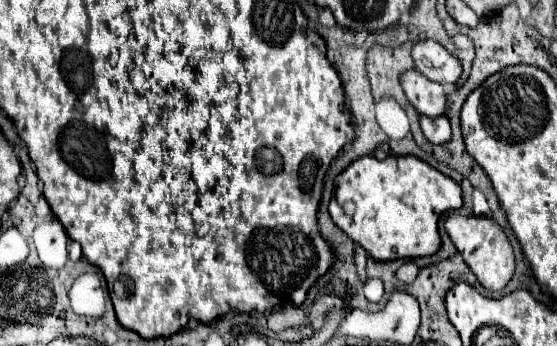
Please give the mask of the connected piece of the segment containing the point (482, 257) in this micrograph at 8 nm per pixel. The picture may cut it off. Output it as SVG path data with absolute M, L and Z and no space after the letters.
M448 216L444 220L444 228L462 254L464 262L470 266L478 282L488 290L502 290L514 276L514 252L504 234L504 230L492 218L478 218L478 216Z

